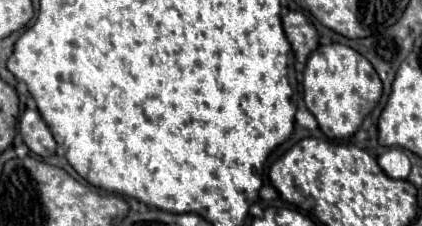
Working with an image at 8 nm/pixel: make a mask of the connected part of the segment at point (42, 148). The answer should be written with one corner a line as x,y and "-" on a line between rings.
25,110
21,120
19,120
19,130
23,136
23,142
27,144
27,148
31,152
35,152
41,158
49,158
55,154
55,140
47,128
47,124
43,122
43,118
39,116
37,110

